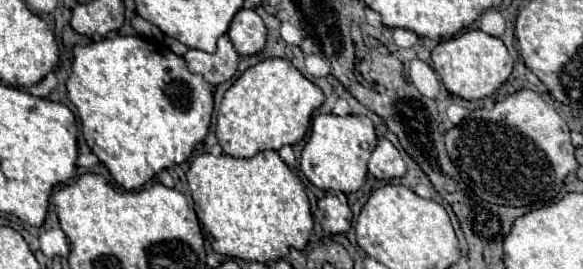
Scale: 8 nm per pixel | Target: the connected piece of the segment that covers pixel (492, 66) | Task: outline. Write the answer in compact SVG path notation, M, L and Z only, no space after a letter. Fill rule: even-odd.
M477 28L465 30L459 36L439 42L431 52L431 60L445 88L451 94L465 98L465 100L477 100L477 98L491 96L509 78L511 68L513 68L513 58L507 52L505 44L499 38L489 36Z

